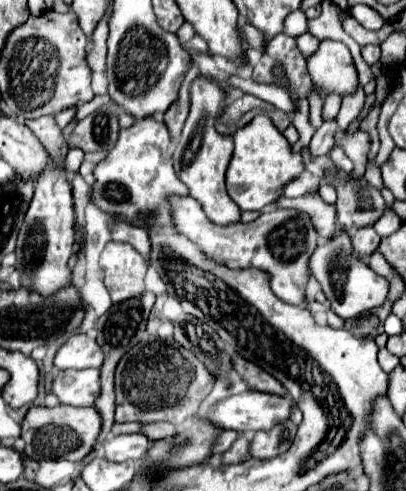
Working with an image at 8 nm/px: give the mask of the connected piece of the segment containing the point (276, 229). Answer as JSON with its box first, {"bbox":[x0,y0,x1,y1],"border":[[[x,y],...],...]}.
{"bbox":[171,198,317,304],"border":[[[175,198],[171,202],[175,226],[179,228],[179,232],[183,232],[191,242],[203,248],[207,256],[221,264],[227,264],[229,268],[253,266],[263,272],[269,272],[271,288],[281,300],[289,304],[303,304],[305,282],[309,278],[307,260],[317,244],[317,232],[307,214],[297,210],[265,210],[259,214],[259,218],[255,218],[249,224],[237,222],[217,226],[205,216],[201,204],[195,198]]]}

